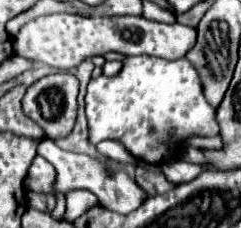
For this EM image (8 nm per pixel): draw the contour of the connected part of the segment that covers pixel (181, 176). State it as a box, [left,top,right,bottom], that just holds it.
[162,160,204,186]

